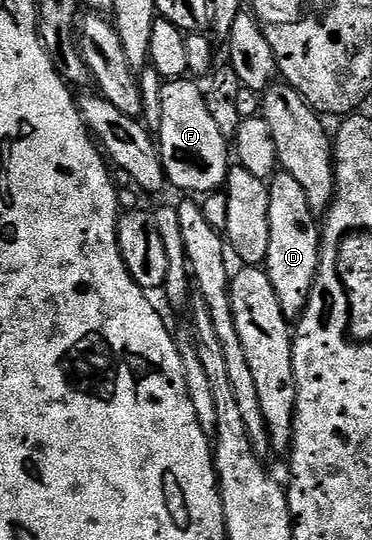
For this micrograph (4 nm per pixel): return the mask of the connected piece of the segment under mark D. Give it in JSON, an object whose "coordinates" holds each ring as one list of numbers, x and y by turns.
{"coordinates":[[279,171,268,180,268,254,264,270,288,318,302,315,306,297,318,275,320,232,314,229,314,216,304,190,287,172]]}

